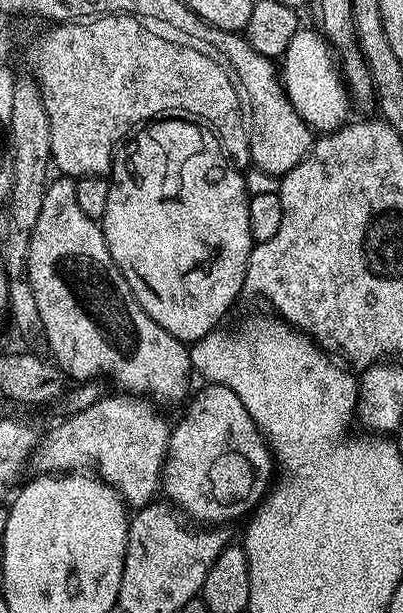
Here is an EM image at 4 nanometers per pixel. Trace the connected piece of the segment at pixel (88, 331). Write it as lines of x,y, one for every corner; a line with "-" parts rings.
58,175
56,179
50,179
45,185
43,204
31,234
28,273
39,318
42,319
43,340
49,343
53,351
52,359
66,377
74,376
80,382
92,381
107,372
125,387
122,389
126,393
150,394
155,398
162,396
165,400
184,401
191,377
189,348
167,334
167,330
163,330
163,326
155,323
143,310
143,306
139,306
131,286
127,286
127,278
123,278
119,266
115,266
111,258
111,250
107,250
100,223
87,218
79,206
75,195
76,179
63,175

